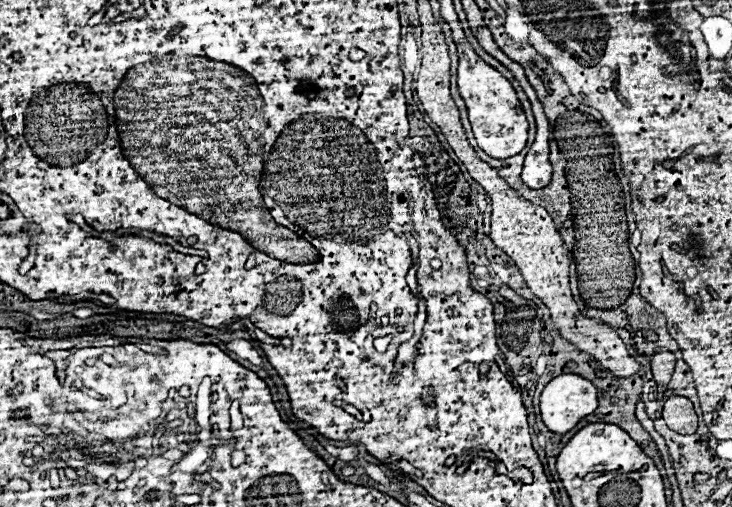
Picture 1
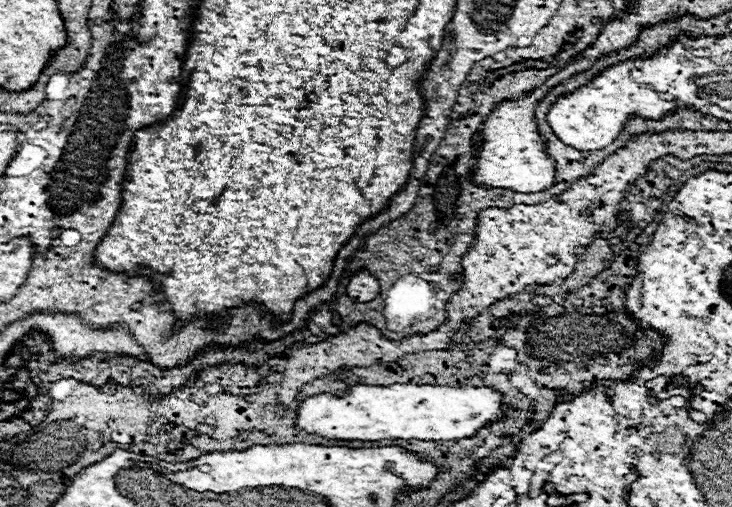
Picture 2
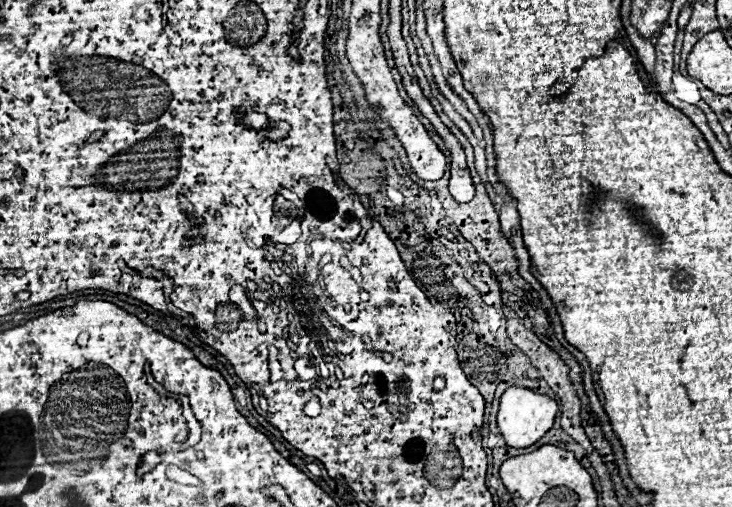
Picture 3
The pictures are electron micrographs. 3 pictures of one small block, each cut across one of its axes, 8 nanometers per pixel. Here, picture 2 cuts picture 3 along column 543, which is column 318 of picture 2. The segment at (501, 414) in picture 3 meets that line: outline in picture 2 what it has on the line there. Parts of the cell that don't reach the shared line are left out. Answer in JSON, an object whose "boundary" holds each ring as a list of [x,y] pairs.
{"boundary":[[[356,384],[346,390],[344,396],[332,392],[308,396],[300,402],[294,426],[328,440],[456,440],[470,438],[476,430],[502,416],[500,394],[490,388],[450,388],[450,386],[430,386],[430,384],[392,384],[392,386],[366,386]]]}

